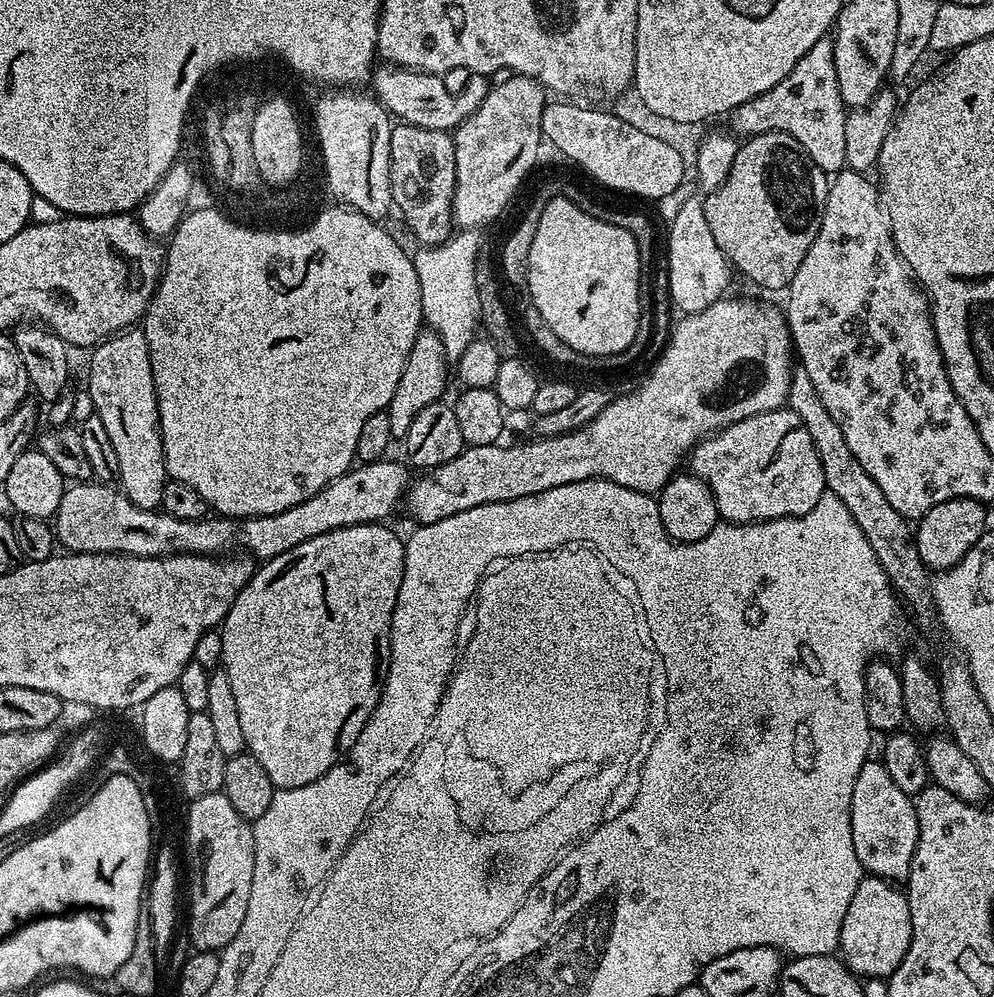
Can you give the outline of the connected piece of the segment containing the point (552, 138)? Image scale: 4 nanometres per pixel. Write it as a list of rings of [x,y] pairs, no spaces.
[[[549,101],[544,105],[541,135],[596,181],[612,190],[652,200],[674,193],[684,178],[686,160],[682,153],[627,124],[610,110],[604,112],[568,102]]]

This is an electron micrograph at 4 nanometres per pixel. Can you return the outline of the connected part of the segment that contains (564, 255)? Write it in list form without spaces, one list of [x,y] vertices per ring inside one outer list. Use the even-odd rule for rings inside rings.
[[[561,195],[545,206],[530,245],[526,284],[532,295],[531,307],[538,310],[546,326],[550,326],[566,345],[586,355],[608,356],[624,352],[634,342],[638,330],[641,273],[639,246],[626,228],[590,217]]]

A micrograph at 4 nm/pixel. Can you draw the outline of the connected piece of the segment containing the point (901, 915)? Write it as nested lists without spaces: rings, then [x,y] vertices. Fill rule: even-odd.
[[[865,875],[852,890],[846,918],[842,918],[839,955],[854,975],[883,981],[894,974],[910,950],[912,923],[907,895],[881,876]]]

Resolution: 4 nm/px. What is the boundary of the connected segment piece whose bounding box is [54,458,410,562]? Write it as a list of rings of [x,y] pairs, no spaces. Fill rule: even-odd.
[[[392,459],[375,460],[373,464],[361,463],[339,476],[334,482],[327,484],[322,490],[318,490],[318,494],[314,494],[314,498],[306,498],[306,502],[298,502],[298,506],[290,506],[290,510],[273,516],[251,518],[183,520],[155,508],[142,510],[138,506],[134,506],[130,502],[130,498],[126,498],[123,492],[107,483],[76,482],[65,487],[62,502],[54,517],[54,531],[59,547],[68,552],[102,552],[122,556],[176,556],[180,552],[194,552],[198,556],[219,557],[227,548],[245,548],[249,552],[249,554],[247,553],[249,557],[257,556],[257,561],[273,560],[278,554],[282,554],[310,538],[318,538],[318,534],[326,534],[330,530],[338,530],[355,524],[387,521],[387,516],[394,515],[399,504],[401,507],[410,487],[409,465],[404,462],[399,464],[398,461]]]

